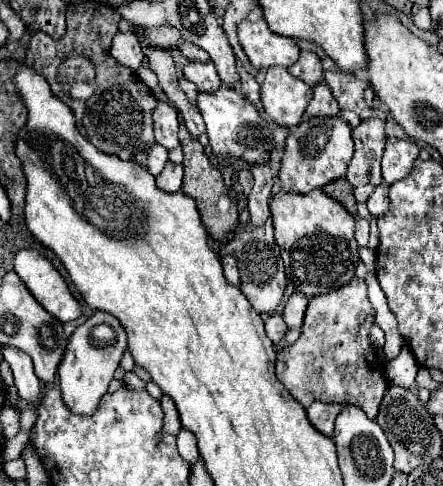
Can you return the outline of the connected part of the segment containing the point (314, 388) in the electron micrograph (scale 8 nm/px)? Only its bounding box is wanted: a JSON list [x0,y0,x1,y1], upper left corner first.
[276,277,390,419]

